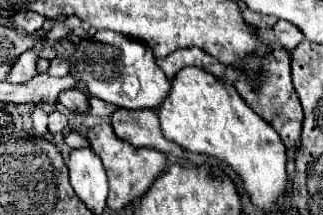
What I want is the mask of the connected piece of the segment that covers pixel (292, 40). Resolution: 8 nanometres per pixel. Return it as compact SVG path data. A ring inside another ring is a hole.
M278 21L272 29L274 29L274 35L278 37L278 41L282 43L282 47L296 47L304 39L300 29L296 29L290 21Z

